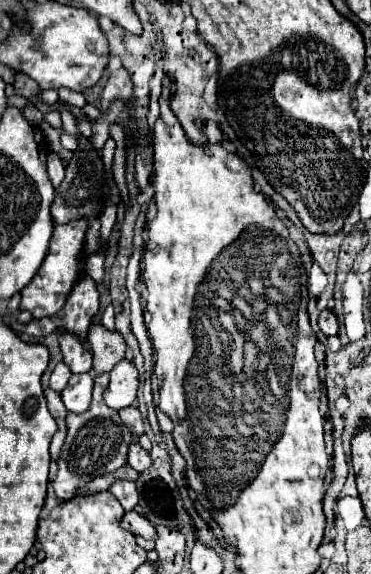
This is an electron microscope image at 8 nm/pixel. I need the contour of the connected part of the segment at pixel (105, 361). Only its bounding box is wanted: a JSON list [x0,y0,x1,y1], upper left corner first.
[87,324,125,374]

